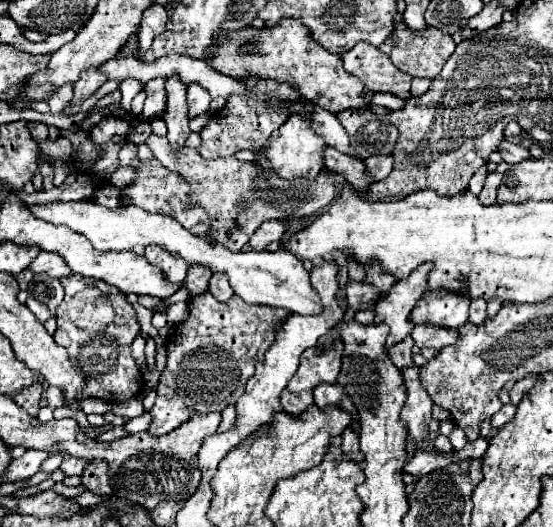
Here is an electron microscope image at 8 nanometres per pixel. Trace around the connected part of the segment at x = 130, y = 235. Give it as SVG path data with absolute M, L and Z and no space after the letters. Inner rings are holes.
M56 201L46 205L30 205L30 211L34 217L54 223L54 225L66 225L72 231L78 231L86 235L86 239L94 245L98 251L130 251L134 245L162 245L170 249L172 253L182 255L190 265L210 265L212 273L226 273L230 279L230 285L238 297L242 297L246 303L252 305L270 305L270 307L282 307L298 315L318 315L320 313L320 301L310 285L308 271L304 271L304 265L298 257L292 253L280 249L274 253L258 253L258 251L240 251L230 253L224 245L210 245L206 239L194 237L188 229L184 229L174 217L168 215L154 215L144 209L138 209L134 205L122 205L116 209L102 207L94 201Z

